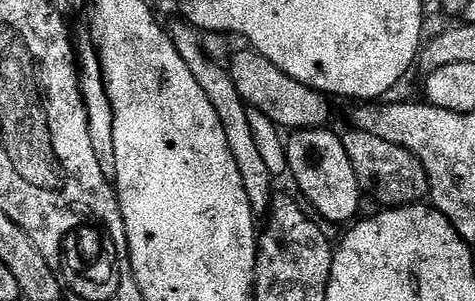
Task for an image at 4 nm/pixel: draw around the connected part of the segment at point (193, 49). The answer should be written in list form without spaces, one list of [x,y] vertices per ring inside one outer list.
[[[180,20],[180,22],[175,23],[172,28],[169,28],[169,35],[174,43],[174,48],[181,56],[182,61],[185,62],[185,66],[189,68],[193,78],[197,79],[221,120],[222,128],[226,134],[226,142],[229,144],[230,152],[237,162],[238,173],[241,174],[242,186],[245,187],[245,194],[249,197],[251,208],[257,216],[264,215],[270,209],[270,203],[273,199],[273,193],[271,193],[273,177],[263,163],[257,146],[255,146],[255,140],[251,136],[251,128],[249,128],[249,122],[246,118],[247,108],[240,94],[238,94],[234,82],[232,82],[230,71],[224,65],[221,67],[213,62],[205,54],[201,46],[200,39],[202,37],[200,33],[186,21]]]

